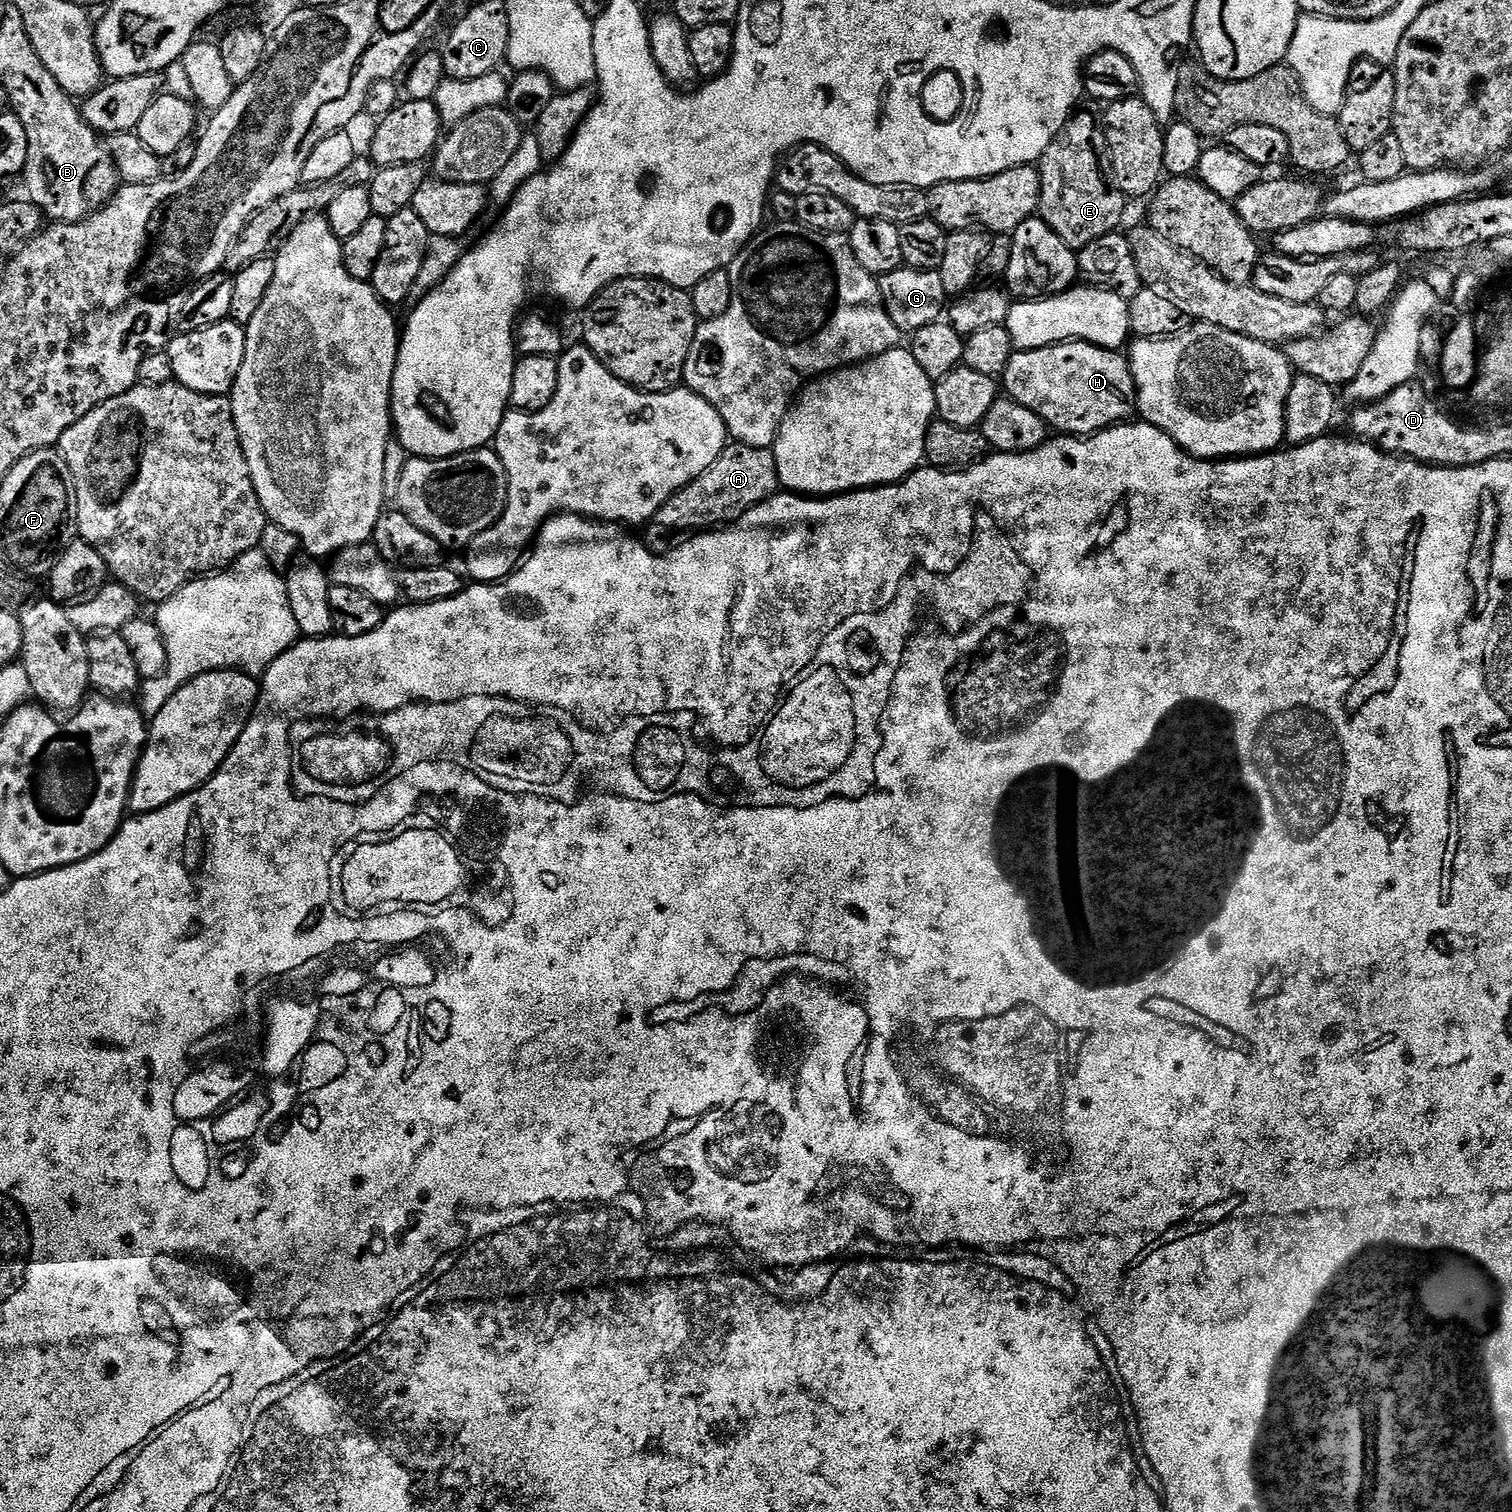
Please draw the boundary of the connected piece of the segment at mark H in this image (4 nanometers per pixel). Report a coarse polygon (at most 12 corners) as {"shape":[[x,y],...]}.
{"shape":[[1070,340],[1013,351],[1007,399],[1081,438],[1131,421],[1132,365]]}

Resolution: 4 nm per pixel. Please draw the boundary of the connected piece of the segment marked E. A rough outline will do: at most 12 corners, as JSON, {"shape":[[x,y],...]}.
{"shape":[[1077,111],[1040,155],[1039,219],[1073,250],[1121,226],[1101,121]]}

